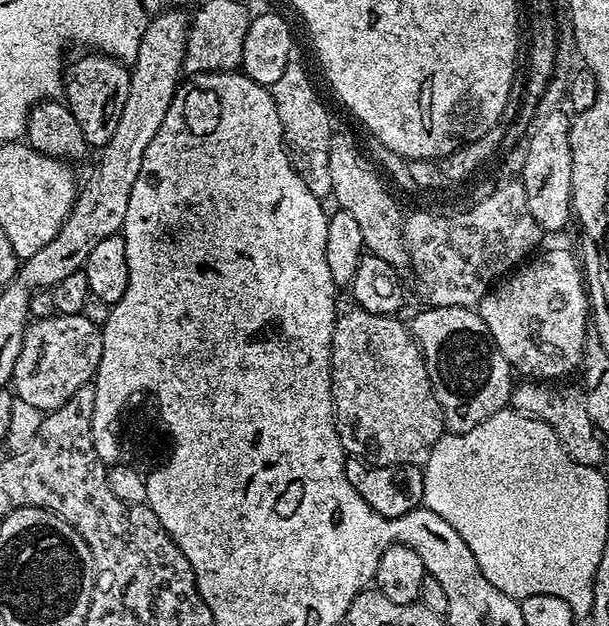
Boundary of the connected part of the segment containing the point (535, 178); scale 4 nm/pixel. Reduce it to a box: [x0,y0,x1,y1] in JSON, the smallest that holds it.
[519,111,573,233]

